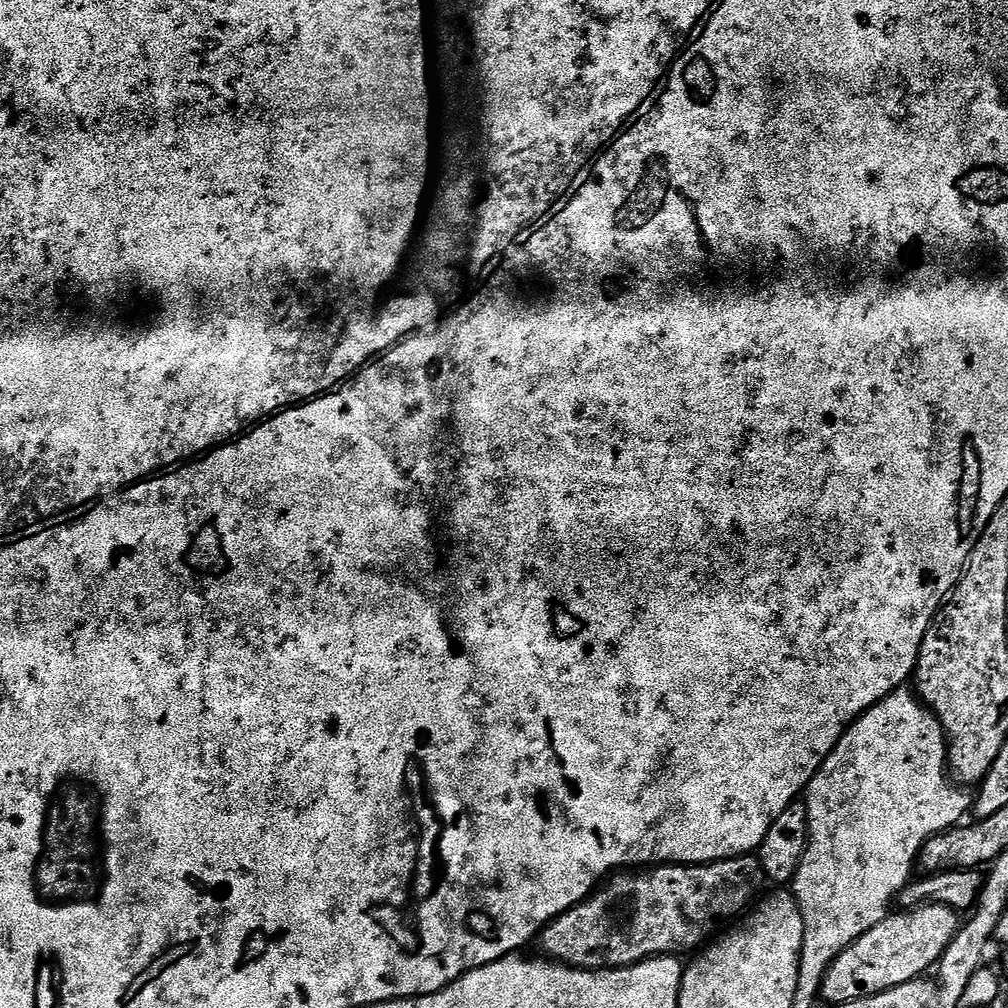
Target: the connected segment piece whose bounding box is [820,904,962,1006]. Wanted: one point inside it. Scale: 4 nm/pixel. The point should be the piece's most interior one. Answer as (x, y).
(898, 950)

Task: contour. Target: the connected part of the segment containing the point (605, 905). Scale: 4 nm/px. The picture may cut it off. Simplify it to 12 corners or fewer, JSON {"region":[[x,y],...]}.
{"region":[[752,854],[624,870],[544,925],[593,970],[699,949],[766,884]]}

